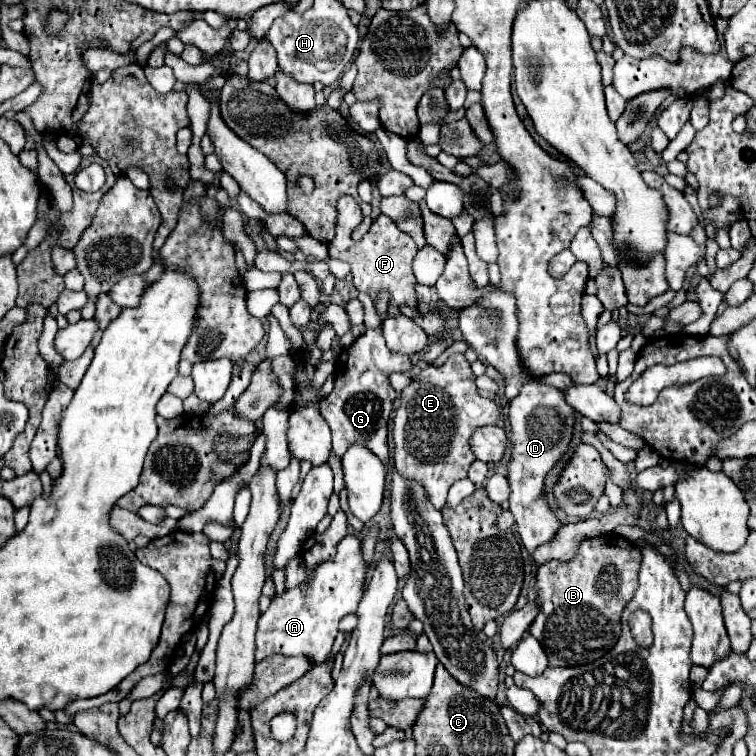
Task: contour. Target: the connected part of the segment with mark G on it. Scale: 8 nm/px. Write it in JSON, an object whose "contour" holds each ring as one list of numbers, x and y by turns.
{"contour":[[367,329,365,335,355,339,355,343,347,351,347,357,343,357,341,353,337,359,335,391,321,403,321,415,325,417,333,433,333,451,345,453,351,443,361,443,381,459,385,469,389,469,387,423,395,401,395,389,389,383,389,375,411,371,417,365,419,357,407,357,389,351,383,333,373,329]]}

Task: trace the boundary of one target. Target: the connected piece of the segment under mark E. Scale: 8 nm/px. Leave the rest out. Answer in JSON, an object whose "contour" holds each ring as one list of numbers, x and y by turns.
{"contour":[[455,353,443,365,427,365,421,369,413,383,403,391,401,403,395,411,395,469,401,477,423,485,427,499,433,507,441,509,447,499,449,487,467,477,469,465,475,461,475,453,469,439,477,427,497,425,501,419,501,407,479,395,475,375,465,355]]}

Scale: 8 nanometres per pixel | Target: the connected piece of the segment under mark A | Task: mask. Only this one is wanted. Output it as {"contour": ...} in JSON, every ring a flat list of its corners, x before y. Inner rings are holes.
{"contour":[[355,535,343,537,337,543,333,561,323,561,313,569,307,581,307,589,285,589,281,595,275,595,269,609,261,613,255,661,263,661,271,655,293,655,305,657,313,665,321,665,333,649,333,641,339,633,339,621,345,615,355,613,359,607,365,575,367,567,361,555,361,539]]}

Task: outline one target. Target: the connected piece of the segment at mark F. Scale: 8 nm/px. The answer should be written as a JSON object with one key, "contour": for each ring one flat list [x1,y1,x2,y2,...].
{"contour":[[383,213,373,221,371,229,359,243,353,243,349,235,337,235,333,243,329,243,329,257,347,261,351,265,353,285,357,287,359,293,367,293,373,301,377,299,377,293,381,291,389,293,387,317,401,315,399,305,407,305,417,311,417,293,415,293,417,281,411,271,411,261,415,253,417,253,415,241,397,225,393,225,393,221]]}

